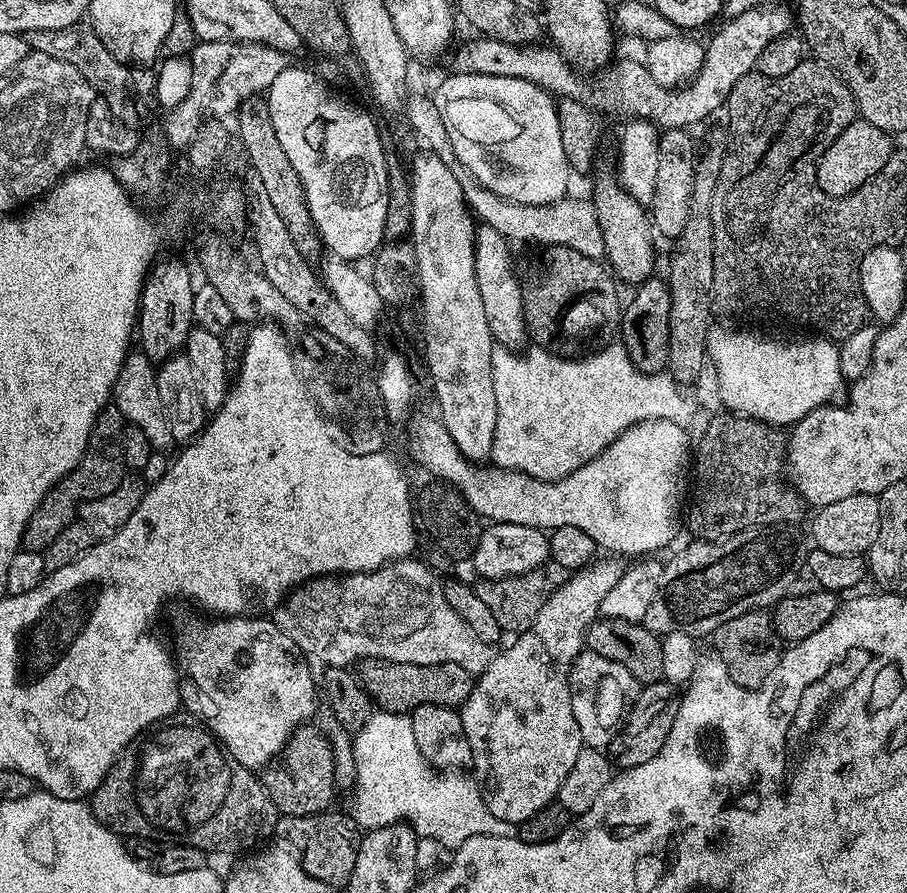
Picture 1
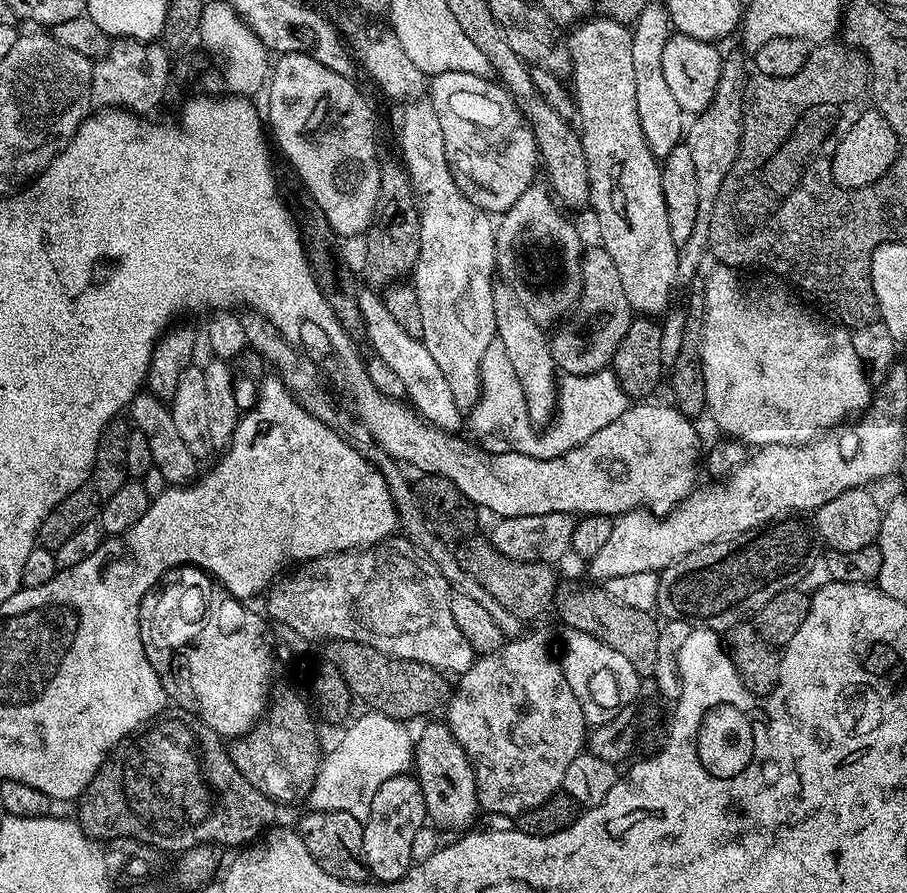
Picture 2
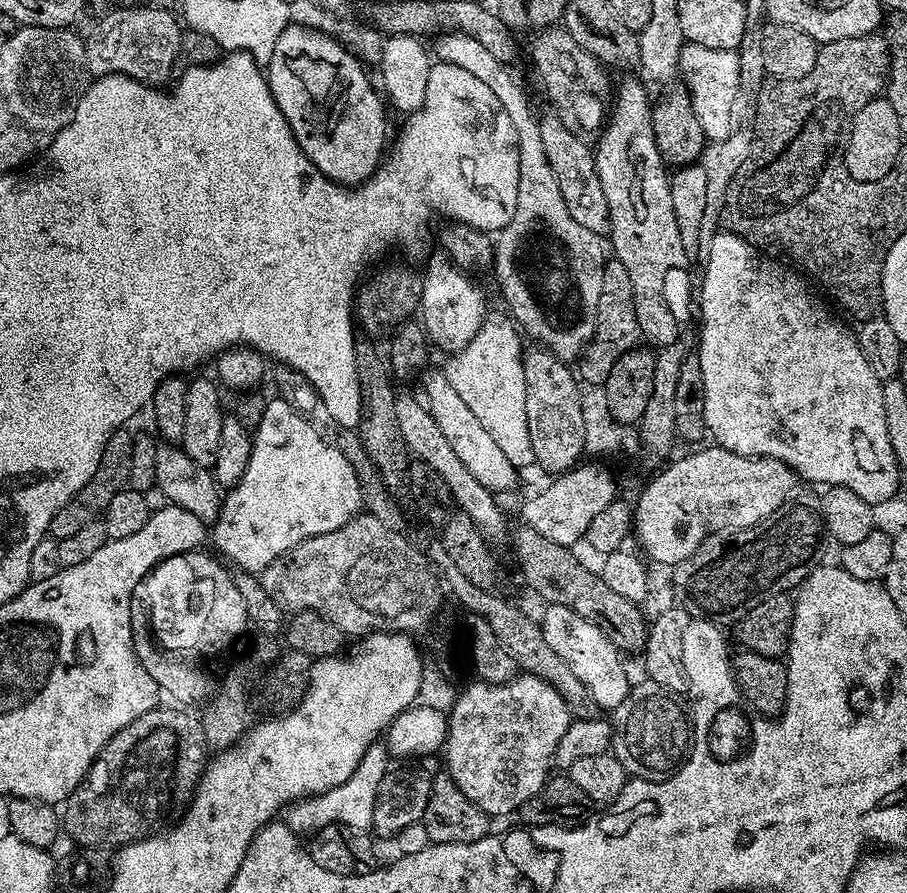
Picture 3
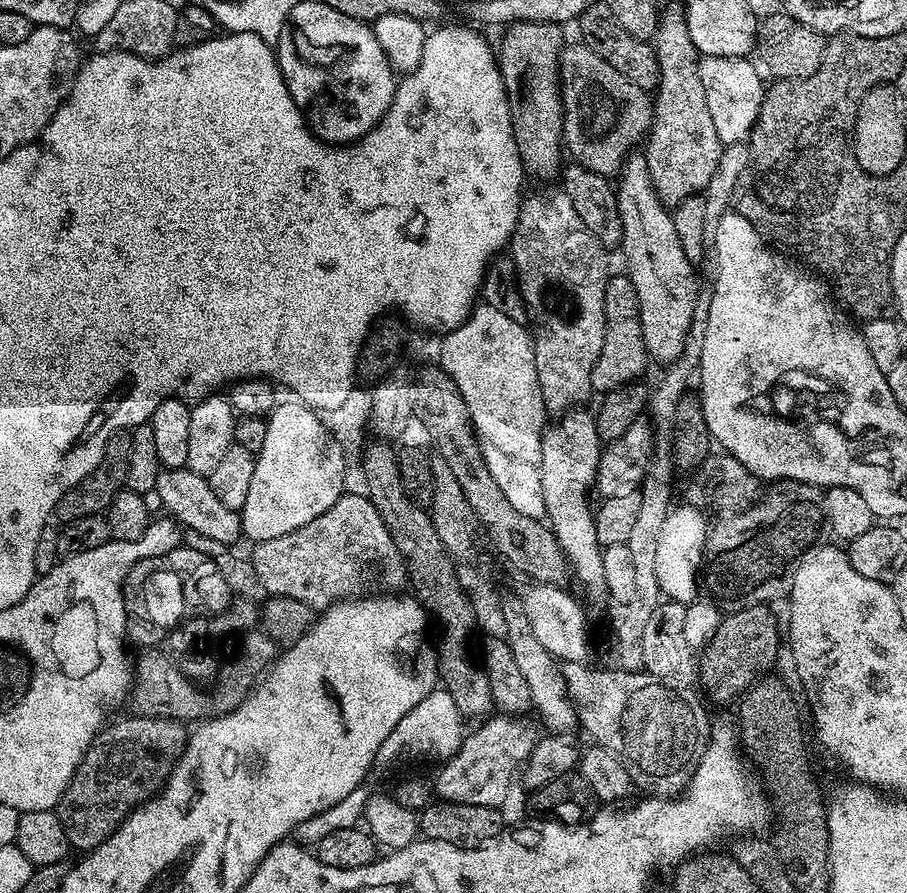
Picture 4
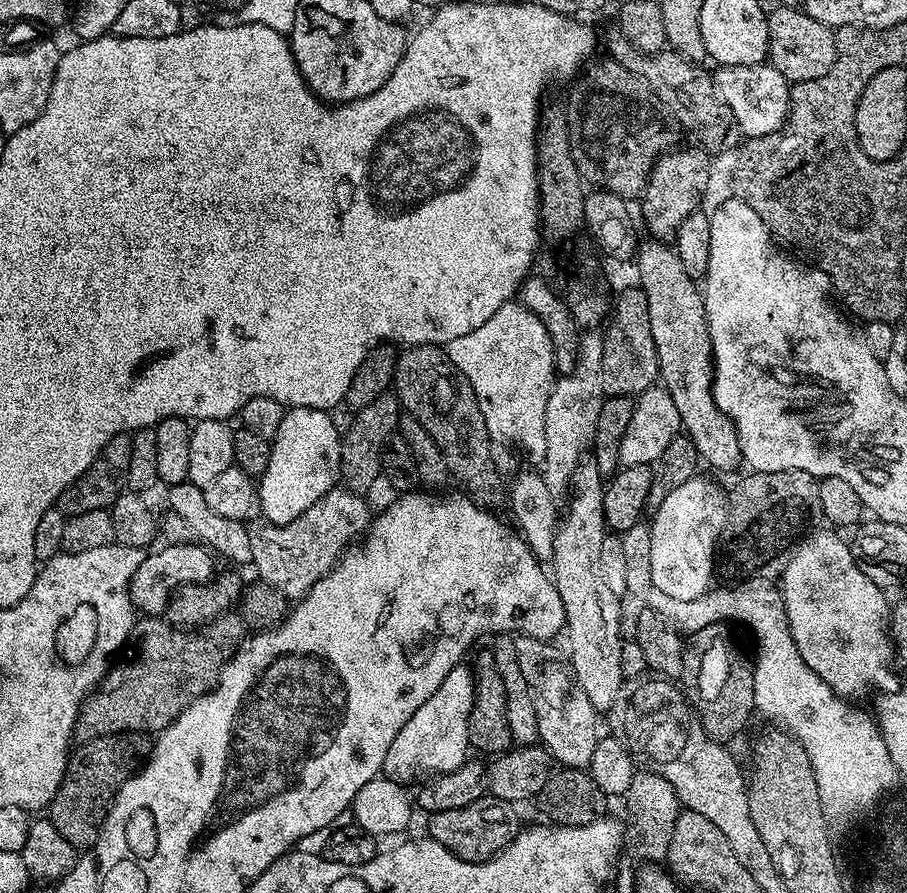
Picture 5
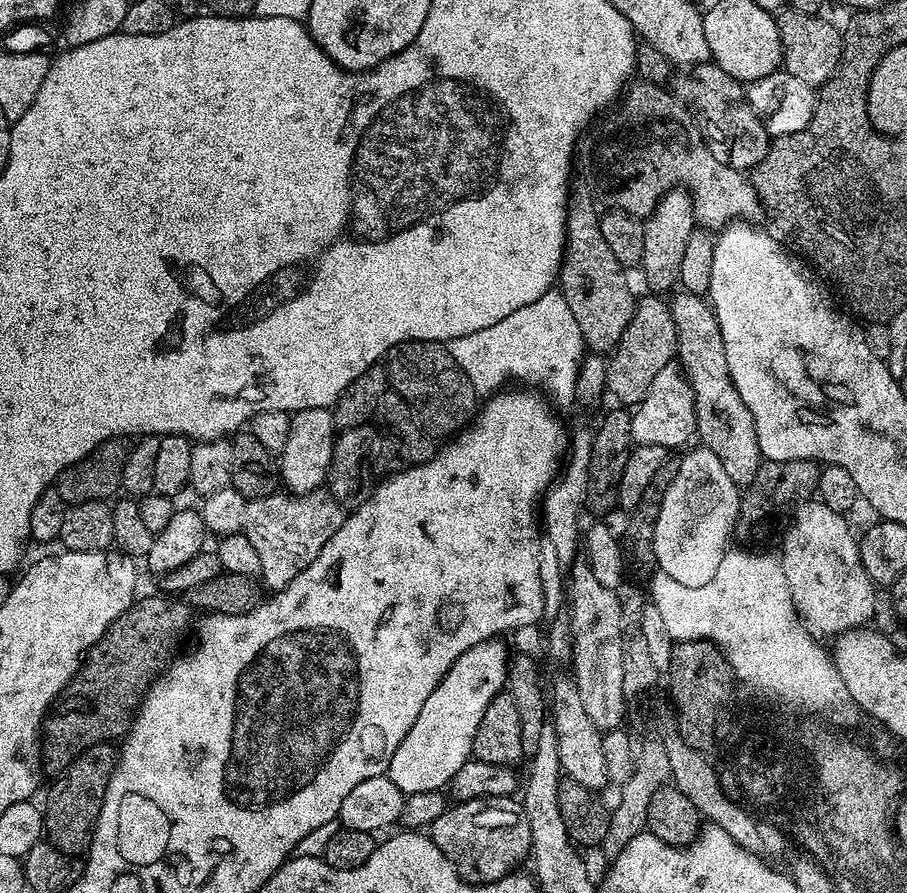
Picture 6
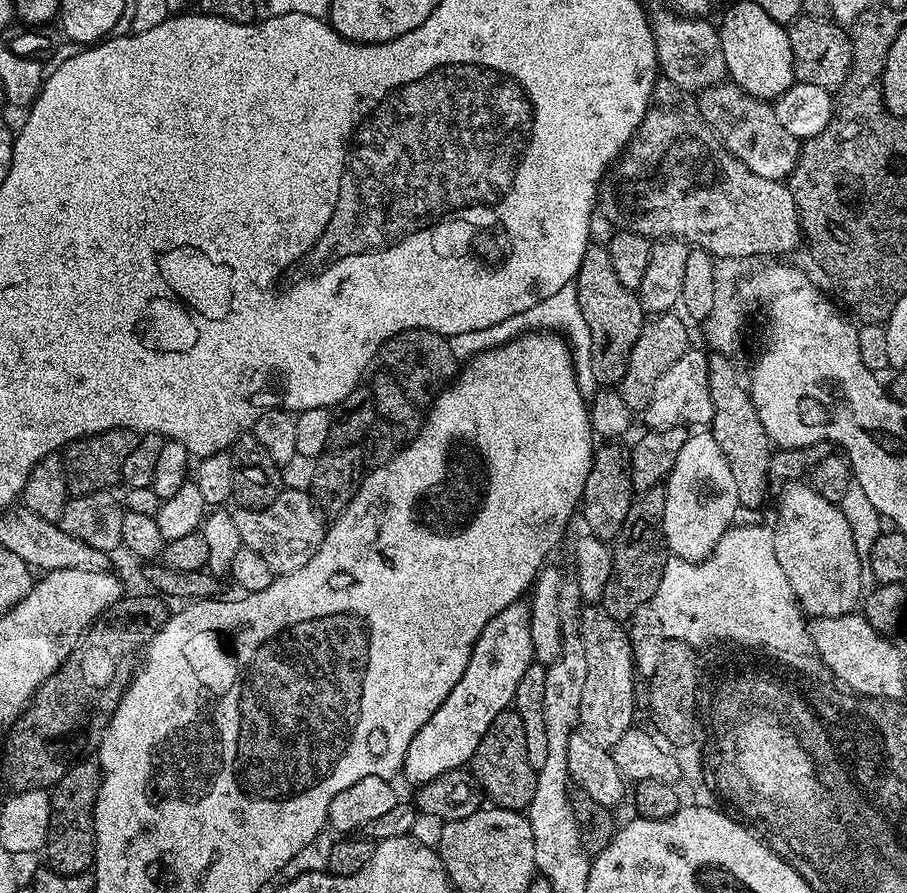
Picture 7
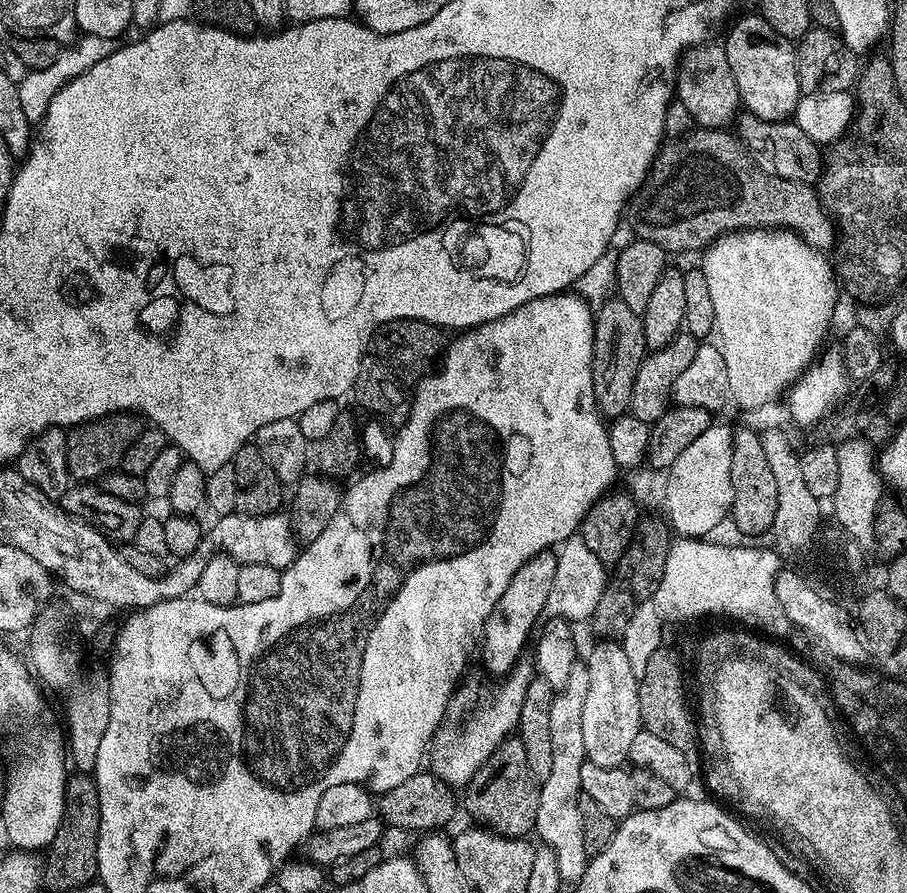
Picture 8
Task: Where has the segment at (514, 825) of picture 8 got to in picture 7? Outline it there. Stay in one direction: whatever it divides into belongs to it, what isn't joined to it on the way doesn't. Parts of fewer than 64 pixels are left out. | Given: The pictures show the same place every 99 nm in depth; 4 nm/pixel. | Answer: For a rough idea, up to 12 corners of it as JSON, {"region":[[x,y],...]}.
{"region":[[520,712],[490,722],[470,761],[497,808],[527,809],[537,769]]}

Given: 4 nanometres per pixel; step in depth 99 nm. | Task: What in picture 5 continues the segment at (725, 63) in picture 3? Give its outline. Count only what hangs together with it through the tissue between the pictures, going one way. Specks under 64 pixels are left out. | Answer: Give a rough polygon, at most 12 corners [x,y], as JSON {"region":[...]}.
{"region":[[770,62],[720,66],[714,83],[745,137],[779,132],[790,82]]}

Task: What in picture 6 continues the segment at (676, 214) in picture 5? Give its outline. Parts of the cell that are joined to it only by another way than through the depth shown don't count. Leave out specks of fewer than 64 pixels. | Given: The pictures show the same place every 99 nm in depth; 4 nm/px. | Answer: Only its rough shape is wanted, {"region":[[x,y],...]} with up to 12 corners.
{"region":[[682,188],[643,221],[647,291],[671,293],[698,227]]}

